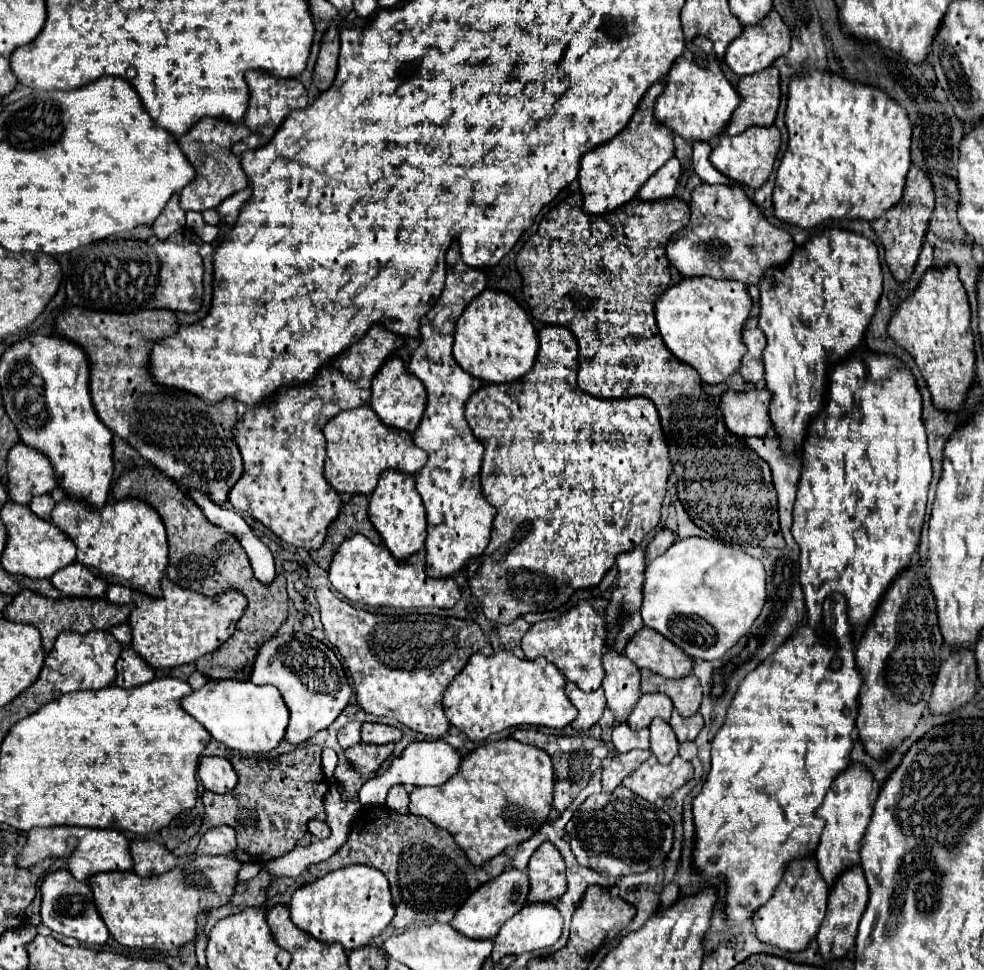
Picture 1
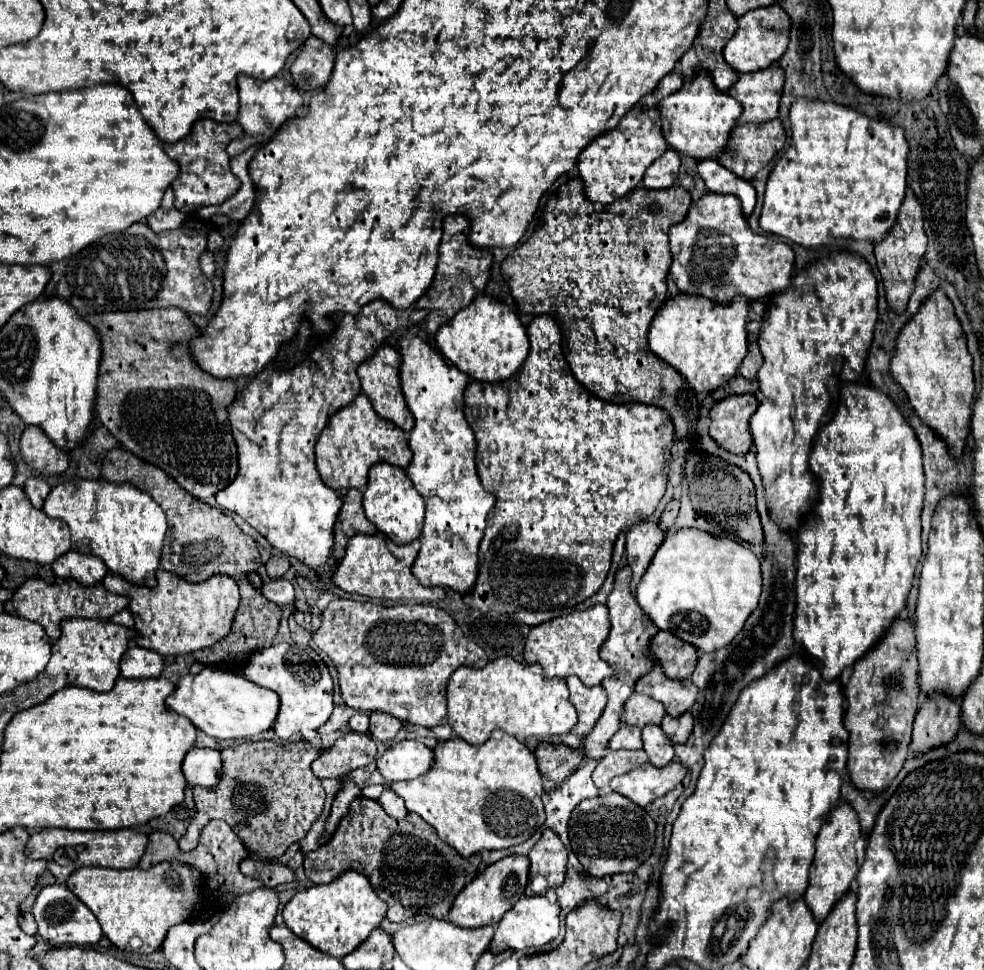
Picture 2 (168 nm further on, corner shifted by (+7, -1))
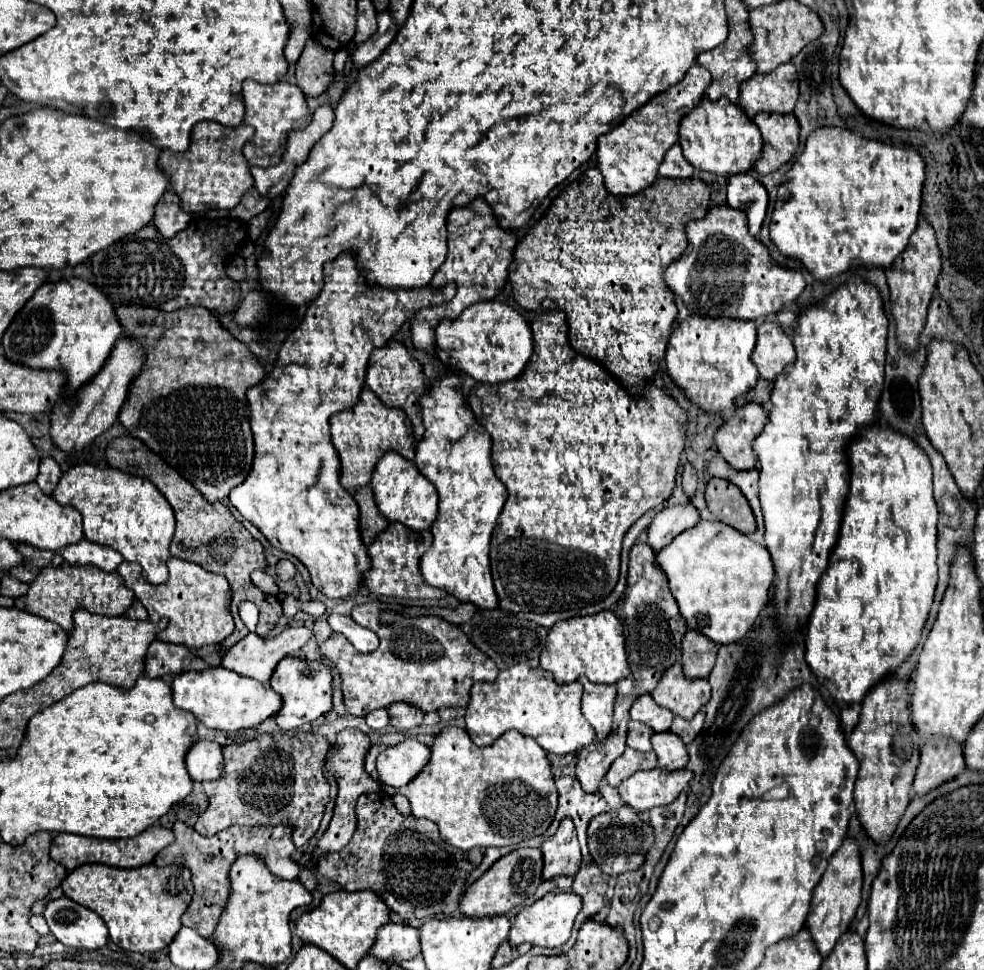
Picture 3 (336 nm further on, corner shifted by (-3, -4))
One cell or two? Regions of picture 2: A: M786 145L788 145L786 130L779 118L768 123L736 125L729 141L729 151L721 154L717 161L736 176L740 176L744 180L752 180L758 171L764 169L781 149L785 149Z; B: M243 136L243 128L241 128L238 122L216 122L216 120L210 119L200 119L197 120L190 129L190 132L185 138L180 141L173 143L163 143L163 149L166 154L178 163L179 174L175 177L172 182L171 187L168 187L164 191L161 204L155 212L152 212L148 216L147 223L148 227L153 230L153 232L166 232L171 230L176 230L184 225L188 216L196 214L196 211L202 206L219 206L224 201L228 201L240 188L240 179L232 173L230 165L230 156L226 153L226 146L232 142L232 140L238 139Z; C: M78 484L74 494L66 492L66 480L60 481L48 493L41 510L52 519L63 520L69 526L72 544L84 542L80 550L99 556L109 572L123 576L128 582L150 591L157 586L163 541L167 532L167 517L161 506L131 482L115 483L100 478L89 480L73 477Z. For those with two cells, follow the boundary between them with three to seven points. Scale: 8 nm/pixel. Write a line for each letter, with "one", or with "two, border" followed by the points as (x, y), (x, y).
A: one
B: two, border (171, 186), (174, 194), (173, 204), (187, 216)
C: one

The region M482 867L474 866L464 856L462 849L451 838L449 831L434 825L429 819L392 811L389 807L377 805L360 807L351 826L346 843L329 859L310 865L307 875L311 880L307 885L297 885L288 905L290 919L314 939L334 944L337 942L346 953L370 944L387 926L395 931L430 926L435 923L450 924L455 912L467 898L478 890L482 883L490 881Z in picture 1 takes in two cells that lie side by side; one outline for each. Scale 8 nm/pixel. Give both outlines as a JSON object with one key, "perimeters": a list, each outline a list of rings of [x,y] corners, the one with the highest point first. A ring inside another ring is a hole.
{"perimeters":[[[[384,804],[360,807],[346,843],[329,859],[310,865],[307,875],[311,873],[311,879],[321,878],[332,871],[354,864],[375,867],[387,877],[394,906],[394,917],[390,927],[393,927],[397,932],[420,926],[430,926],[435,923],[450,924],[455,912],[462,907],[467,898],[470,898],[470,895],[474,894],[474,891],[478,890],[482,883],[492,879],[485,869],[471,864],[470,860],[464,856],[462,849],[459,849],[458,844],[455,844],[455,840],[451,838],[449,831],[434,825],[427,818],[401,814],[392,811]]],[[[348,865],[332,871],[325,877],[309,880],[313,883],[297,885],[288,905],[290,919],[314,939],[334,944],[337,942],[346,953],[370,944],[394,917],[390,885],[384,873],[367,865]]]]}

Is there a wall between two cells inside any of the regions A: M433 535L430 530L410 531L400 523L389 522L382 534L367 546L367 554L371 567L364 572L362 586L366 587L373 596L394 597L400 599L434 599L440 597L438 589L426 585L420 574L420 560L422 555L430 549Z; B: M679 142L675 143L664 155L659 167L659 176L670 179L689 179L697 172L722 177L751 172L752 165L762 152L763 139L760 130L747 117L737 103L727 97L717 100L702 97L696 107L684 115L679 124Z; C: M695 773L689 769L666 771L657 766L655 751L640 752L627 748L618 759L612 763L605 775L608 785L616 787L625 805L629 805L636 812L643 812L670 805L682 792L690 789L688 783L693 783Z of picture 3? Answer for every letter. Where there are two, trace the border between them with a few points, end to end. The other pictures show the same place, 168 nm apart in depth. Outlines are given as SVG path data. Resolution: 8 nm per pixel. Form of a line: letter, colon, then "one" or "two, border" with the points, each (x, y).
A: one
B: two, border (679, 142), (683, 156), (694, 167), (696, 172)
C: two, border (657, 766), (650, 769), (637, 770), (628, 776), (617, 788)

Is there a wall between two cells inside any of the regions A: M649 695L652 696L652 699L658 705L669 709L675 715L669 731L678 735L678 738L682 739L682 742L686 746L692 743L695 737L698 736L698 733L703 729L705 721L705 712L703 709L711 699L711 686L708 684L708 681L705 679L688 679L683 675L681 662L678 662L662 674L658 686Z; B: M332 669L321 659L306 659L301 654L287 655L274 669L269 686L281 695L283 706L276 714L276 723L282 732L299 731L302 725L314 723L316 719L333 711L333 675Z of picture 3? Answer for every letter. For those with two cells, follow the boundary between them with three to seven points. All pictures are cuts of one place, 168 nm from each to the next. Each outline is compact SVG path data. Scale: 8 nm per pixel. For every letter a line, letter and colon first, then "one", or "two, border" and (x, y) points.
A: two, border (702, 710), (691, 718), (675, 716)
B: one

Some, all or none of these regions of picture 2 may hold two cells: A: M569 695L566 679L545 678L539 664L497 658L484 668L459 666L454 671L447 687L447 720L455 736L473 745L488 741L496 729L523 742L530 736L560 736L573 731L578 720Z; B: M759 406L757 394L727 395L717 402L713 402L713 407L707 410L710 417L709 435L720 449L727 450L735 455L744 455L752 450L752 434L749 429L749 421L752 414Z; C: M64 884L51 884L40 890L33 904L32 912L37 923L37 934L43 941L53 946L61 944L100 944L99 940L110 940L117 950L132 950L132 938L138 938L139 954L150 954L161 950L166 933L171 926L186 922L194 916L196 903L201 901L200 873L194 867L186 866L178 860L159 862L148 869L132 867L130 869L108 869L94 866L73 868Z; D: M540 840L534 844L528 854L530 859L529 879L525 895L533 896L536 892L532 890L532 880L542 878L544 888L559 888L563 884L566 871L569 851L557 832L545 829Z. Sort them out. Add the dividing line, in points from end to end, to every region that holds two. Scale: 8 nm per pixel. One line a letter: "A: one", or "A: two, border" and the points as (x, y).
A: one
B: one
C: two, border (64, 883), (96, 918), (104, 939)
D: one

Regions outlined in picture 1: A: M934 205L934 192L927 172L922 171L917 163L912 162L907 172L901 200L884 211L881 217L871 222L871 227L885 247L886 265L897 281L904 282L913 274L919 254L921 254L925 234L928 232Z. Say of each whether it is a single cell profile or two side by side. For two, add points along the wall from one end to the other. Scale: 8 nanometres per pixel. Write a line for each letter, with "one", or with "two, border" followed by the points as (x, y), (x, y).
A: one

